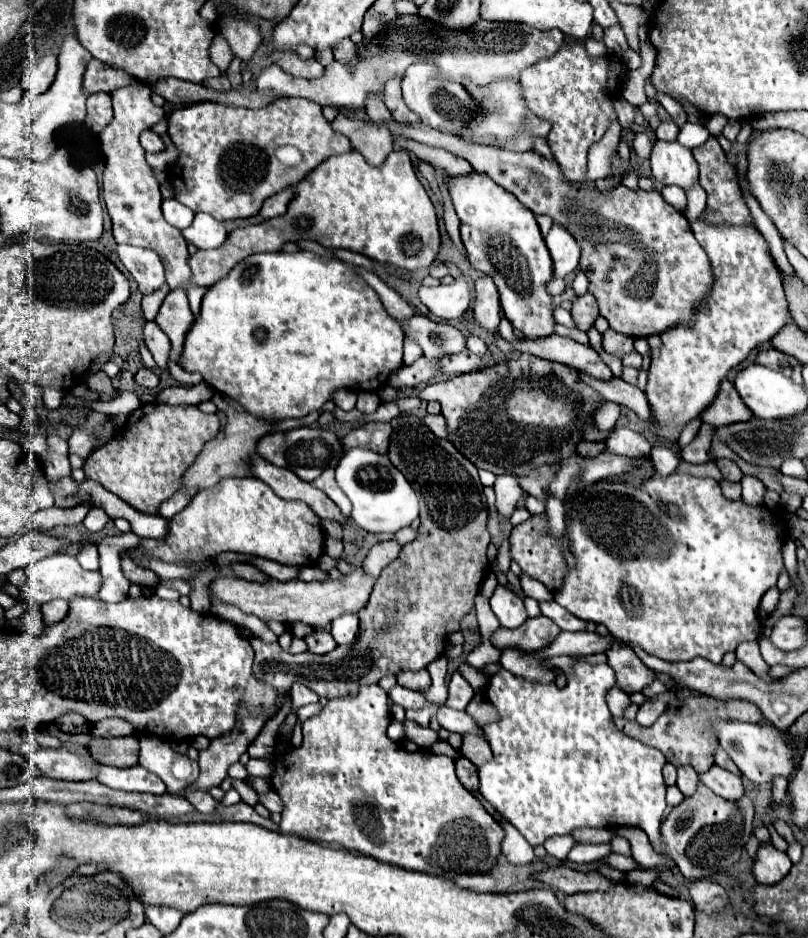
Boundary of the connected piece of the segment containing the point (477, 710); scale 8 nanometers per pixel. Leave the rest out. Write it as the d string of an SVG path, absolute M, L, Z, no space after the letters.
M476 694L476 696L472 698L472 702L466 706L466 712L468 712L480 726L486 726L488 722L496 722L496 718L498 718L496 710L492 710L492 704L490 704L488 698L482 696L482 694Z

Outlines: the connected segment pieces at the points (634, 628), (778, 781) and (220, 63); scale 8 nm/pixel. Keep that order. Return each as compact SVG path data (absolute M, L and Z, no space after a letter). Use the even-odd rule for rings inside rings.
M670 474L666 478L654 476L648 478L640 488L618 484L618 482L598 482L590 488L582 488L576 498L570 504L568 512L568 536L570 536L570 548L576 556L576 568L568 570L564 578L564 586L554 594L554 600L586 622L604 624L608 630L612 630L612 636L630 636L630 642L634 646L640 646L650 656L656 656L666 662L686 662L696 656L706 658L710 662L722 662L722 656L726 652L734 652L740 642L746 640L758 640L760 638L760 620L758 620L758 604L766 590L776 586L778 574L782 570L782 546L784 536L778 532L778 528L772 524L768 516L774 516L774 510L768 506L750 506L742 498L740 500L728 500L720 484L712 478L694 478L686 474Z
M782 776L774 778L772 781L772 797L771 802L774 804L782 804L786 799L786 791L788 780Z
M216 34L214 40L212 40L212 46L210 46L210 58L212 58L212 62L214 62L222 72L226 72L230 60L234 58L232 52L230 52L230 48L228 48L226 44L228 44L228 42L226 42L220 34Z

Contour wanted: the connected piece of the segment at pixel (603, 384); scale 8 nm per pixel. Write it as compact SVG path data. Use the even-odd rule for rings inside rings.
M578 370L580 378L584 378L584 382L588 382L588 386L592 386L596 392L602 394L604 400L610 400L610 402L616 402L616 404L622 404L622 406L628 406L630 410L634 410L638 414L638 418L642 418L644 422L650 422L652 420L652 414L650 414L650 404L646 400L646 394L636 388L636 386L630 386L628 382L620 380L620 378L610 378L610 380L598 380L598 378L592 378L590 374Z

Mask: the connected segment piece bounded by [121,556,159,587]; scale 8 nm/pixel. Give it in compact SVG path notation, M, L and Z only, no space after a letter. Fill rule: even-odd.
M126 556L121 558L121 569L124 576L131 582L140 586L156 587L159 577L149 569L144 569L135 564Z

